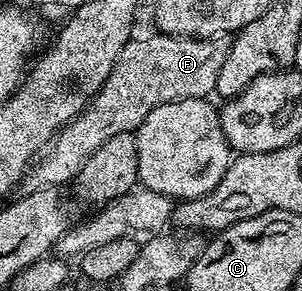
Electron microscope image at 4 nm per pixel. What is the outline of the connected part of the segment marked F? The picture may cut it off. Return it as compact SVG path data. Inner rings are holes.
M152 34L152 38L144 42L132 40L121 48L121 56L117 56L113 72L97 96L55 135L49 149L24 177L21 183L23 194L63 188L66 182L67 185L74 183L81 168L85 168L85 160L89 160L105 140L138 130L153 108L173 100L207 98L214 91L217 72L227 55L229 42L226 37L173 38L170 34Z

